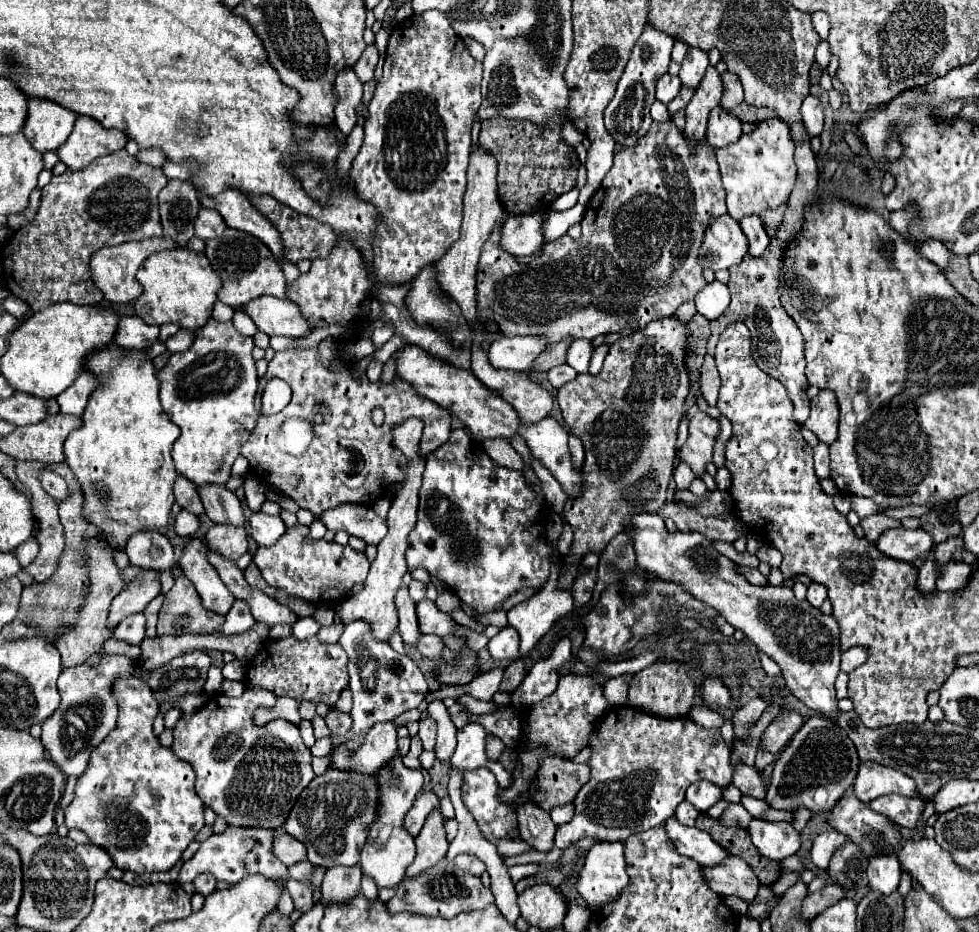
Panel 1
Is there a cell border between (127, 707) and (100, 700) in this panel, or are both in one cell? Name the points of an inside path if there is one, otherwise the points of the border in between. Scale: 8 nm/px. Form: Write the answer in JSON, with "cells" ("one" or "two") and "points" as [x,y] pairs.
{"cells":"two","points":[[80,775],[86,770],[90,753],[117,725],[118,704],[110,691],[114,679],[121,676],[133,676]]}

